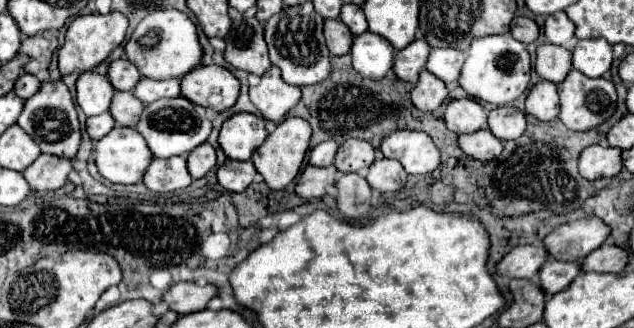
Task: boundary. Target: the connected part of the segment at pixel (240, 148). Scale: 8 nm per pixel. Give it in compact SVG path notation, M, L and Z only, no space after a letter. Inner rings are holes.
M241 112L225 120L219 144L231 160L249 160L259 144L265 142L267 134L269 132L265 130L265 120L261 116Z

